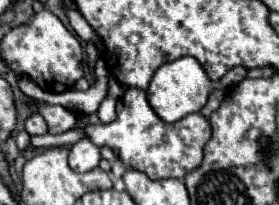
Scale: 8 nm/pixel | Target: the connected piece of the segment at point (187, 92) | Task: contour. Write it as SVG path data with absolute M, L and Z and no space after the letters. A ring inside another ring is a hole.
M185 56L185 58L179 58L179 60L175 60L175 62L163 64L163 66L155 72L155 76L151 78L151 84L149 84L149 88L147 88L147 100L149 100L151 108L155 110L155 114L157 114L161 120L173 124L173 122L185 118L187 114L199 112L199 110L205 106L205 102L207 102L207 98L209 98L209 94L211 94L213 88L228 91L226 90L227 88L237 85L247 76L247 73L248 70L246 68L238 66L227 72L219 81L211 82L211 80L207 78L207 74L203 72L203 66L201 66L195 58Z

